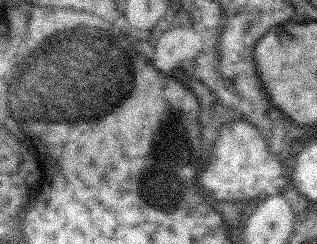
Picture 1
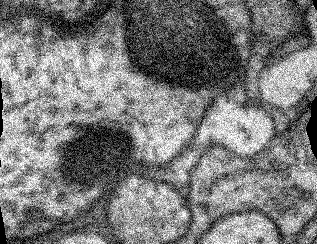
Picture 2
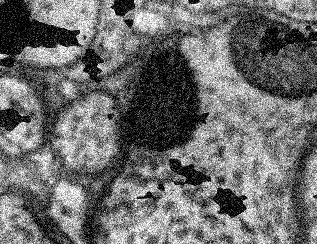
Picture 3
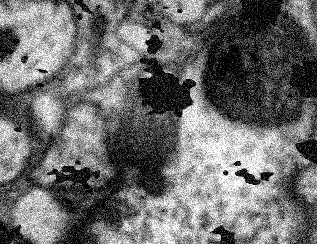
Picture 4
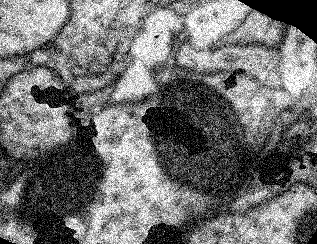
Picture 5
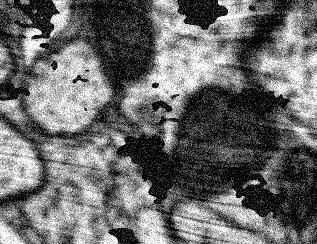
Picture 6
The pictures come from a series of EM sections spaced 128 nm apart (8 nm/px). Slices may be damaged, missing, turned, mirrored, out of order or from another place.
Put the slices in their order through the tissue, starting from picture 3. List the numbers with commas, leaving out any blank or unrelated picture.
3, 4, 1, 2, 5, 6

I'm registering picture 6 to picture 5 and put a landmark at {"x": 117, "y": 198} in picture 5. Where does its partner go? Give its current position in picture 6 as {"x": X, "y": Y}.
{"x": 172, "y": 59}

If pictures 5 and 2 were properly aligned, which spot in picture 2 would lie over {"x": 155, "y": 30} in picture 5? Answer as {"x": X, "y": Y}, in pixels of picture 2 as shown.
{"x": 262, "y": 125}

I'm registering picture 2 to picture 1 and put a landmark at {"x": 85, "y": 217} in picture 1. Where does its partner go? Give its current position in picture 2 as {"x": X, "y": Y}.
{"x": 52, "y": 96}

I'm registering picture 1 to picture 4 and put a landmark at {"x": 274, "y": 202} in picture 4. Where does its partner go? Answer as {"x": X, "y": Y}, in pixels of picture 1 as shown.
{"x": 52, "y": 197}

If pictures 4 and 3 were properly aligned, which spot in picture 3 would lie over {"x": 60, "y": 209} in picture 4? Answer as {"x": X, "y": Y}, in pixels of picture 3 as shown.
{"x": 80, "y": 195}

